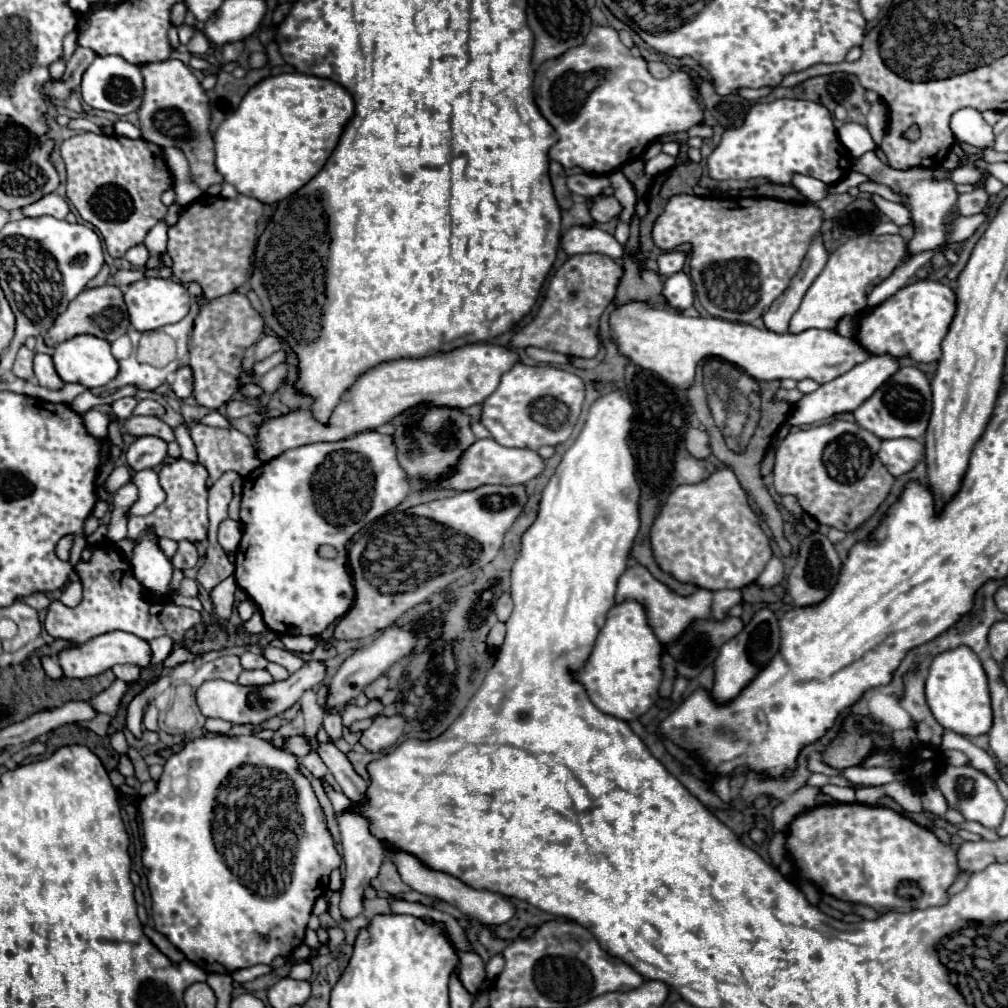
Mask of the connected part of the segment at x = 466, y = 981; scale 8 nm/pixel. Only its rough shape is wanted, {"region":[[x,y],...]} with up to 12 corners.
{"region":[[455,948],[462,986],[478,996],[486,972],[476,952]]}

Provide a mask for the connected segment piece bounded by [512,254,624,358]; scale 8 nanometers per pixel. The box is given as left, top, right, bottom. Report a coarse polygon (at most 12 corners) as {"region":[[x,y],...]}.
{"region":[[578,254],[550,280],[538,316],[512,346],[580,358],[598,352],[598,322],[622,266]]}

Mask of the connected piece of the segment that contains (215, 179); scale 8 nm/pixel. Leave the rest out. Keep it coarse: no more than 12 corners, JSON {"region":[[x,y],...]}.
{"region":[[182,60],[140,66],[142,138],[180,146],[206,194],[214,166],[206,92]]}

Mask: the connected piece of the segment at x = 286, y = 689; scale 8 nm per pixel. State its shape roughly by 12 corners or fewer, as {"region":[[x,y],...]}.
{"region":[[310,660],[288,680],[196,690],[206,718],[260,724],[320,688],[326,664]]}

